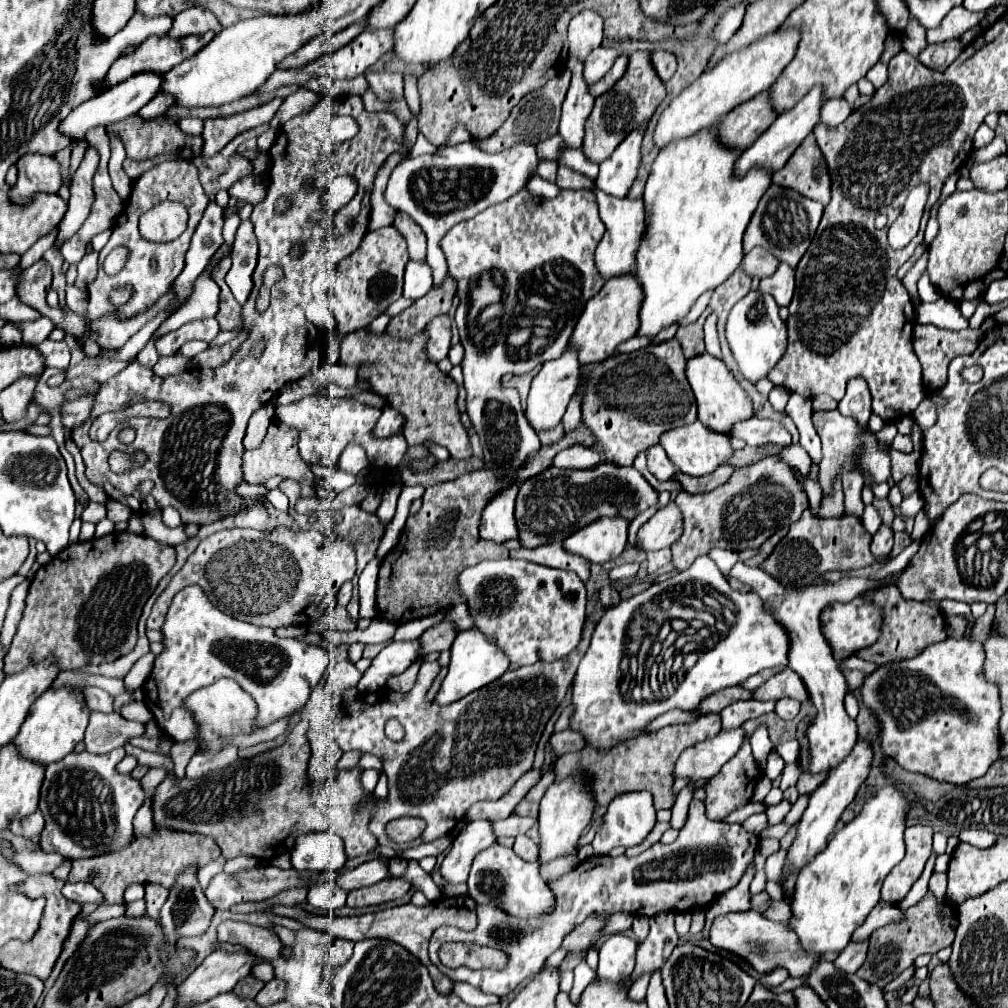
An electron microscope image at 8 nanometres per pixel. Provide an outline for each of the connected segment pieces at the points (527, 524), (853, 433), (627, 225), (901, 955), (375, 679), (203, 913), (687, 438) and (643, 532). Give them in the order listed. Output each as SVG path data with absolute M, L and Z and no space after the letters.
M604 462L594 470L566 470L566 472L560 472L552 466L546 472L526 480L518 490L516 522L520 542L524 548L562 542L602 516L618 514L630 518L630 504L656 504L656 500L658 492L642 478L642 474L634 466L616 466Z
M814 410L812 412L812 424L814 424L814 428L816 428L816 432L822 440L824 458L822 458L822 464L820 464L820 470L818 470L818 482L820 482L824 492L830 492L832 478L842 474L842 464L844 464L846 458L856 460L856 464L860 466L860 472L872 474L874 482L890 478L890 456L888 456L890 450L882 450L878 446L876 436L870 434L868 428L860 428L856 424L856 420L842 416L838 410Z
M594 190L600 206L600 220L606 226L606 234L596 248L596 266L604 278L612 278L618 274L626 274L636 264L636 248L640 248L640 240L644 236L644 200L630 200L630 198L614 198L604 194L602 190Z
M928 890L927 894L915 906L904 911L904 918L894 924L886 924L878 928L870 936L870 948L868 958L862 964L862 968L856 972L856 976L864 978L870 984L878 984L884 988L888 982L892 982L902 970L910 968L912 962L920 954L936 954L938 950L950 946L954 942L954 934L958 928L958 918L954 906L945 903L939 908L936 896Z
M418 640L412 642L390 642L372 662L372 666L364 672L358 682L360 692L376 692L384 688L386 680L394 674L402 674L412 664L416 664L424 656L422 644Z
M188 868L188 872L180 872L174 886L170 888L170 894L168 894L168 900L164 902L162 910L160 910L160 916L158 916L158 924L164 932L164 942L168 946L176 944L178 938L188 938L188 936L200 936L208 930L210 926L210 920L214 916L214 908L208 904L206 896L204 896L204 890L200 888L200 882L198 882L198 868Z
M696 420L694 424L688 424L688 426L682 426L682 428L674 428L666 434L662 434L660 438L660 446L666 450L670 462L682 472L682 474L688 474L688 476L706 476L706 474L712 474L718 466L726 464L728 458L734 454L732 446L730 446L730 440L718 432L712 432L708 428L704 428L700 424L700 420Z
M670 502L640 528L636 546L640 546L640 550L668 548L682 536L682 530L682 512L674 502Z

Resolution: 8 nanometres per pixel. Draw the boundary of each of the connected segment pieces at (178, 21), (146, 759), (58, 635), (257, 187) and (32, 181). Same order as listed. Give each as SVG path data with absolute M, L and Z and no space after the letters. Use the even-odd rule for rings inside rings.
M188 8L180 14L174 16L174 22L172 22L172 28L168 32L170 38L184 38L184 36L200 36L208 30L222 30L220 22L216 20L214 14L210 14L208 10L204 8Z
M129 742L124 744L124 750L126 754L132 754L136 756L140 765L148 765L149 767L161 766L166 768L171 774L174 771L174 764L168 756L152 753L143 749L132 746Z
M112 532L102 538L70 544L46 566L38 568L30 584L24 616L18 624L18 632L14 634L12 646L4 660L4 672L16 674L24 670L28 664L32 662L36 664L46 656L56 656L60 670L76 670L88 664L114 662L120 656L132 652L138 640L136 634L138 614L142 614L146 600L156 590L158 582L170 572L174 562L176 554L172 546L130 532Z
M247 176L236 181L228 190L228 194L255 206L265 198L268 186L269 181L264 178Z
M24 154L18 162L18 180L8 192L12 204L28 206L36 192L54 194L62 186L60 166L54 156L44 154Z

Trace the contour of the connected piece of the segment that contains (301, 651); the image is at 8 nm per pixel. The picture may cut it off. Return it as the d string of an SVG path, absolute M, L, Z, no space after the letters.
M188 586L174 596L162 632L166 650L156 656L154 670L144 686L148 696L144 704L174 742L188 742L198 736L200 726L192 712L184 708L184 698L194 690L210 686L220 678L236 680L256 700L256 726L266 728L280 718L298 714L328 666L324 648L294 638L278 638L272 628L236 620L212 606L200 586Z

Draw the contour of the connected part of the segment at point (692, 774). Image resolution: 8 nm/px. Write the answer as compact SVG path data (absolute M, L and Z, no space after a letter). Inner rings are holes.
M742 728L720 730L720 734L714 738L708 738L684 750L676 762L676 778L692 778L692 782L700 778L710 780L732 756L736 756L744 738L746 732Z

